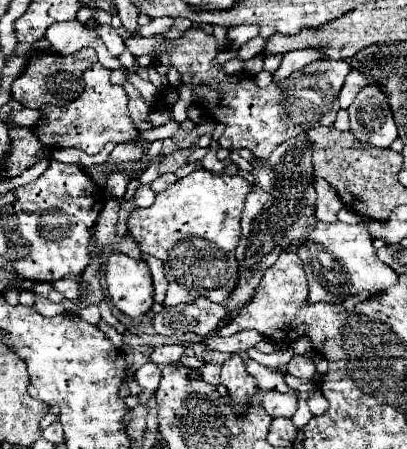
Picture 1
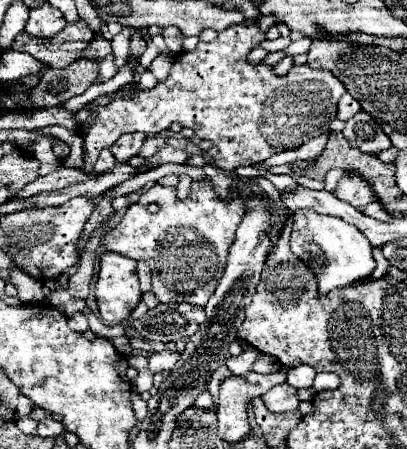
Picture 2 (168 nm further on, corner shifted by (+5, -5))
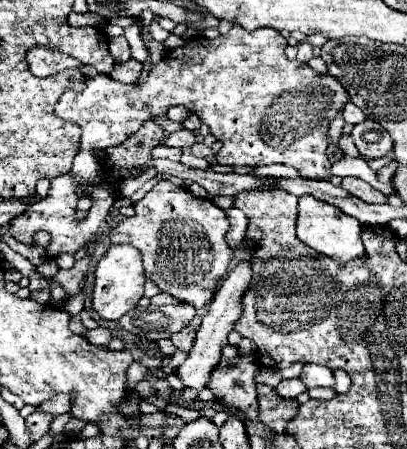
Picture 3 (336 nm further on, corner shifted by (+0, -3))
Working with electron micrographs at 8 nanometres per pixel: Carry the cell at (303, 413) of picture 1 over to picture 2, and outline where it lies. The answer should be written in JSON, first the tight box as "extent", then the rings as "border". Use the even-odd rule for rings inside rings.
{"extent":[312,374,340,392],"border":[[[316,374],[316,378],[314,378],[314,384],[312,384],[312,388],[316,390],[316,392],[322,392],[322,390],[334,390],[334,388],[338,388],[338,384],[340,384],[340,380],[338,380],[338,376],[336,374]],[[316,384],[322,384],[322,386],[316,386]]]}

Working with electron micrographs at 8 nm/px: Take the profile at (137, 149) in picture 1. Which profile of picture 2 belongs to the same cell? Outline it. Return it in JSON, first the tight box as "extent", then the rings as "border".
{"extent":[140,136,166,158],"border":[[[154,136],[154,138],[146,138],[146,142],[142,144],[142,148],[140,148],[140,158],[150,158],[150,156],[154,156],[162,146],[164,146],[164,142],[166,142],[166,138],[164,136]]]}

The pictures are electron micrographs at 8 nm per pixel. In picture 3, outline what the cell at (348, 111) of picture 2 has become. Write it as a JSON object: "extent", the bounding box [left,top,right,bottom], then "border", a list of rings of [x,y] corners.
{"extent":[343,102,365,124],"border":[[[349,102],[349,104],[345,106],[345,110],[343,110],[343,118],[345,118],[345,122],[357,124],[357,122],[363,122],[363,120],[365,120],[365,114]]]}

